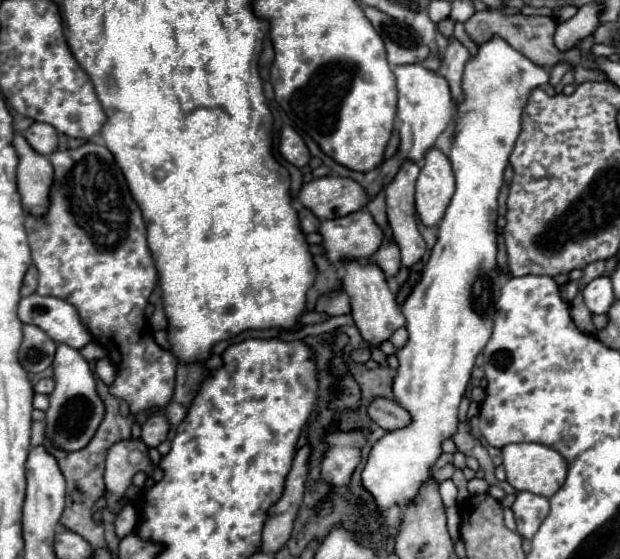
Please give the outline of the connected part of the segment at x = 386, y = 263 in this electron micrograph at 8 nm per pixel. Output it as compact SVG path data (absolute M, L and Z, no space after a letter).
M383 243L379 247L379 251L373 257L369 257L367 261L369 263L377 263L385 271L387 279L391 279L399 271L399 267L401 267L401 263L399 263L399 249L397 249L395 243Z

